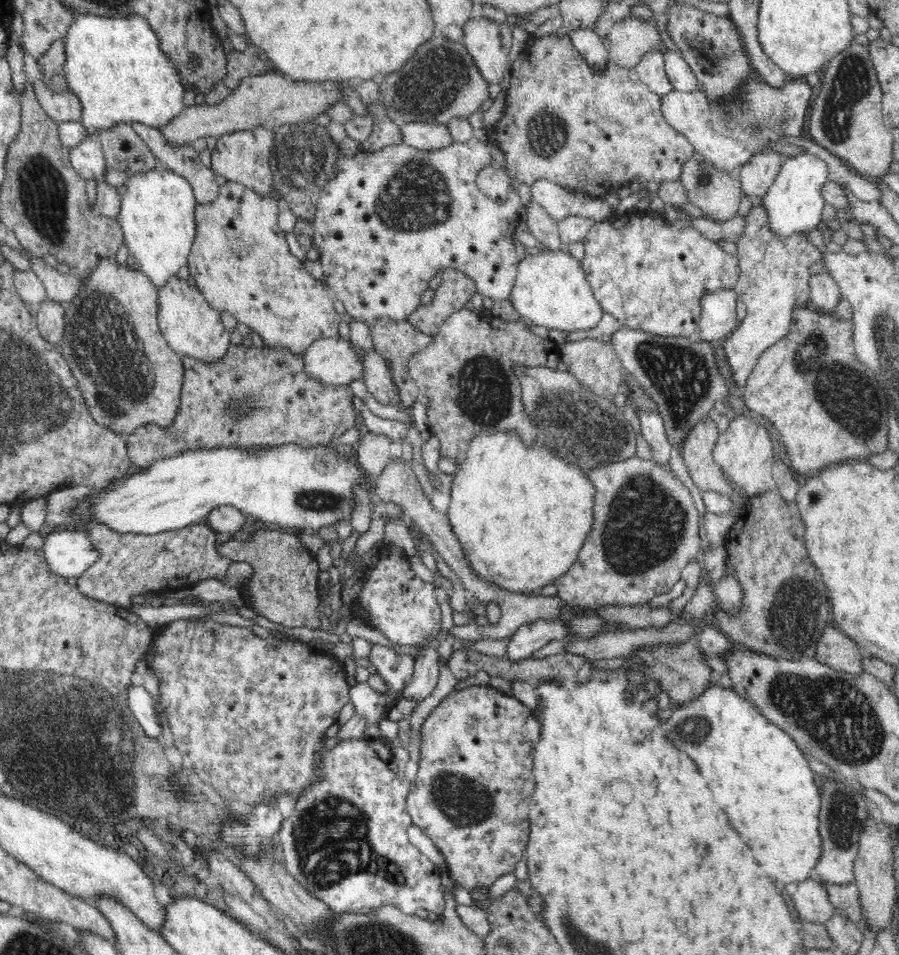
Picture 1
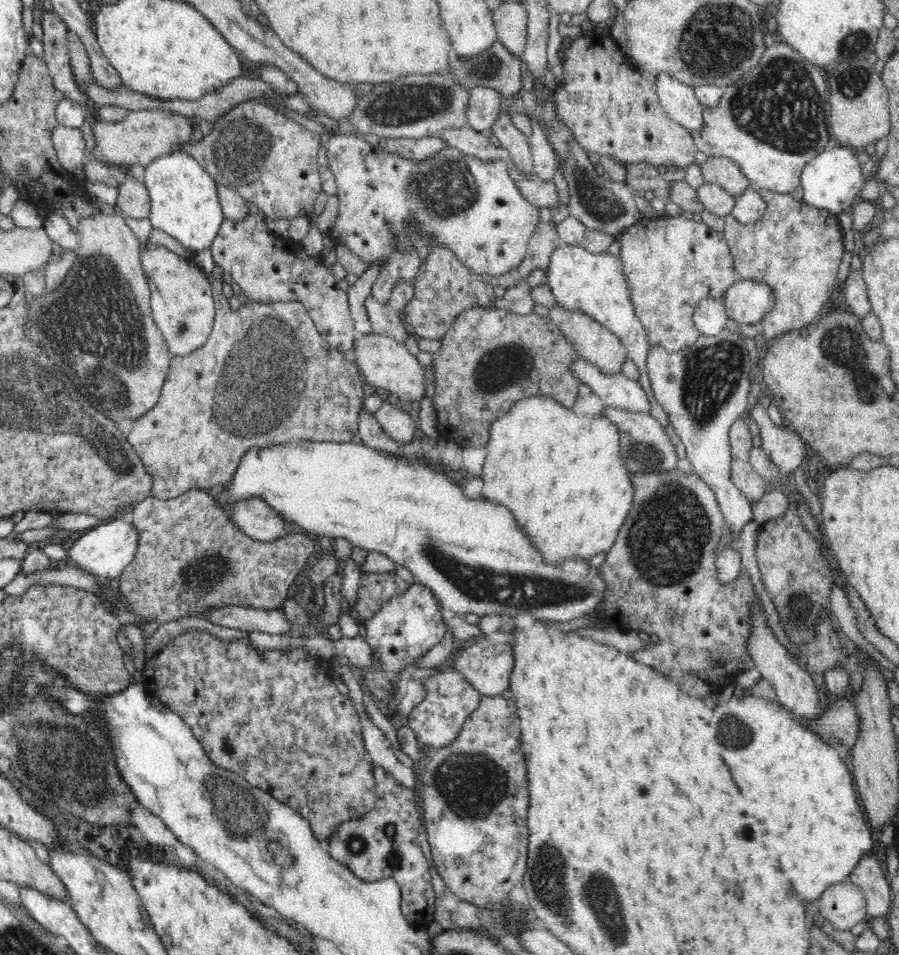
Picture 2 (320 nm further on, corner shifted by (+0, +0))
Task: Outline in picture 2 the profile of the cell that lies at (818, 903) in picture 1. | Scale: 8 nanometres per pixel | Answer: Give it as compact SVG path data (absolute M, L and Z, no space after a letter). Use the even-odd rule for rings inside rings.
M848 881L834 884L818 898L820 914L834 928L850 931L858 922L868 919L865 893Z

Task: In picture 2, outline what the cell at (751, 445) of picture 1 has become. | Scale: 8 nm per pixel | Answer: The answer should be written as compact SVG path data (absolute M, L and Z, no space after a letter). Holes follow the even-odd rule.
M759 402L752 408L752 419L759 427L760 447L781 473L792 473L808 460L808 450L802 437L790 427L781 429L774 424Z

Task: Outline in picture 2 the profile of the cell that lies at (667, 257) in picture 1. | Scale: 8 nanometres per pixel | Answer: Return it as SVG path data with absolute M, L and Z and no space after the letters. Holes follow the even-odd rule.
M675 216L638 221L615 239L621 246L619 257L628 279L630 299L642 327L646 329L650 345L663 347L667 352L677 352L695 344L700 334L693 321L695 306L708 297L720 300L738 280L733 256L723 233L708 227L703 221Z

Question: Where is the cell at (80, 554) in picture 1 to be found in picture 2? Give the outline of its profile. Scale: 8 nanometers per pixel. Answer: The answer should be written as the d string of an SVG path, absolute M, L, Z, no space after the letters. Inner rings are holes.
M112 517L92 524L88 531L79 537L69 552L70 564L81 568L102 580L114 579L134 560L138 548L138 531L127 517Z

